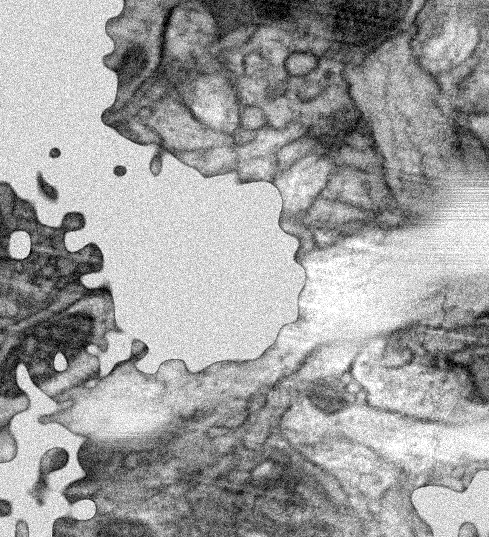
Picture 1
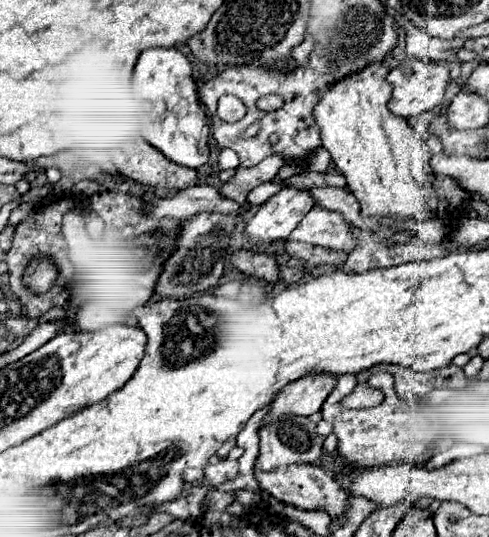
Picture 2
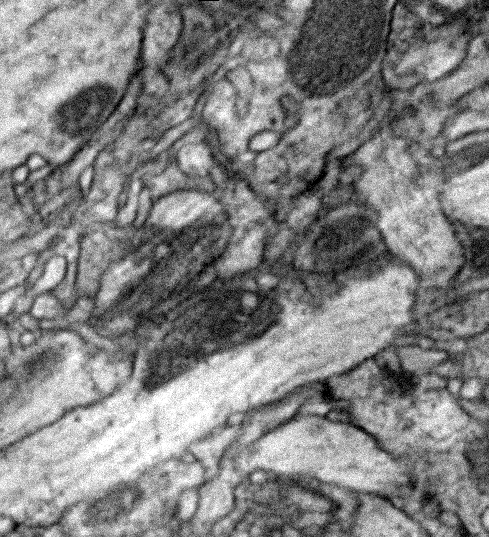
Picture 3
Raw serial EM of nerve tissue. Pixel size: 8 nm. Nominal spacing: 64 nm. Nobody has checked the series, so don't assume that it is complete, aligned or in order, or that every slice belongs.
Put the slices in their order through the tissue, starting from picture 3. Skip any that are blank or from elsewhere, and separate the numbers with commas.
3, 1, 2

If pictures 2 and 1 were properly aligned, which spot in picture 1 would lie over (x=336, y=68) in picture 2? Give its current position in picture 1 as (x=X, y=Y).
(x=365, y=27)

